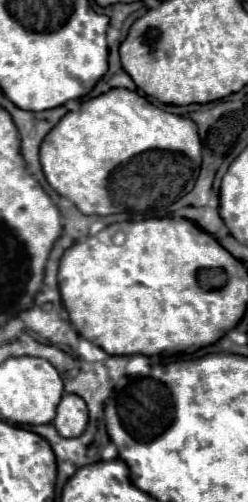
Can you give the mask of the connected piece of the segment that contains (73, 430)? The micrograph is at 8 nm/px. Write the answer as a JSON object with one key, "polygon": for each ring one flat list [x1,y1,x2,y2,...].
{"polygon":[[63,394,61,404,57,408,57,416,53,420,57,432,65,438,75,438,83,434,87,422,89,416,87,416,85,400,77,394]]}

